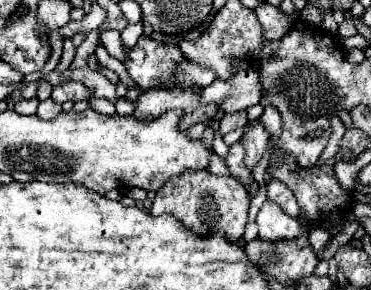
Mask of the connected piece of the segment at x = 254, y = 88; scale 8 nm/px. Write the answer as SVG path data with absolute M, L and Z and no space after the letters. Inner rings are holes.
M241 70L231 80L215 80L199 92L199 104L217 106L223 112L239 112L257 104L261 98L261 82L255 70Z

